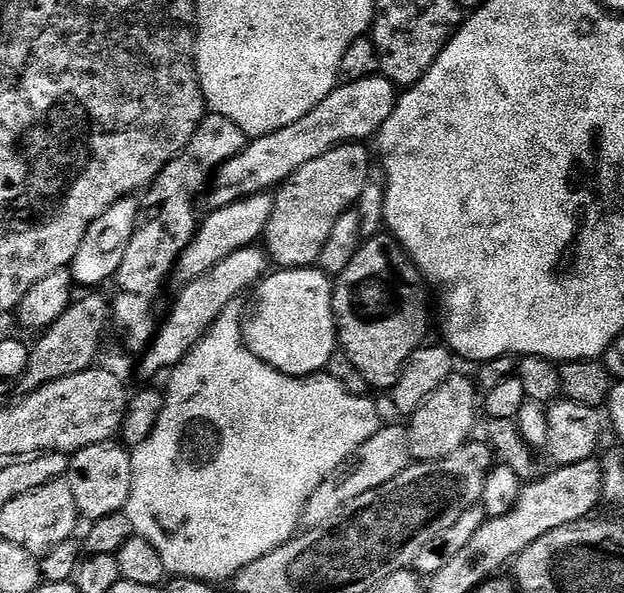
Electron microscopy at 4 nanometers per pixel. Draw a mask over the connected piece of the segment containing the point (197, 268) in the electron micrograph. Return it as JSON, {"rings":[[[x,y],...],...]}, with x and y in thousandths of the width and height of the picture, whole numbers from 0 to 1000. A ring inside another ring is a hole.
{"rings":[[[431,324],[404,327],[389,337],[380,337],[377,344],[364,344],[349,354],[337,352],[335,363],[330,368],[327,363],[321,369],[309,408],[290,427],[290,437],[284,442],[280,469],[285,469],[285,477],[295,479],[306,472],[319,472],[319,465],[325,465],[325,459],[338,459],[338,452],[345,452],[345,445],[351,445],[351,438],[364,438],[364,432],[370,432],[370,425],[383,425],[397,415],[413,413],[423,403],[428,371],[434,371],[434,358],[441,358],[438,336],[439,329]]]}

